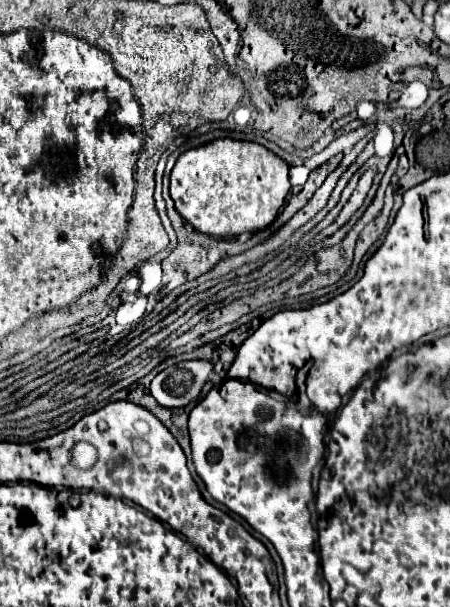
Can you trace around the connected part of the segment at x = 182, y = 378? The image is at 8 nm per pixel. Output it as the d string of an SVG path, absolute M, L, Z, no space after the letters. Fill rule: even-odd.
M186 360L164 368L150 384L150 392L164 408L182 408L194 402L208 376L214 372L210 360Z

